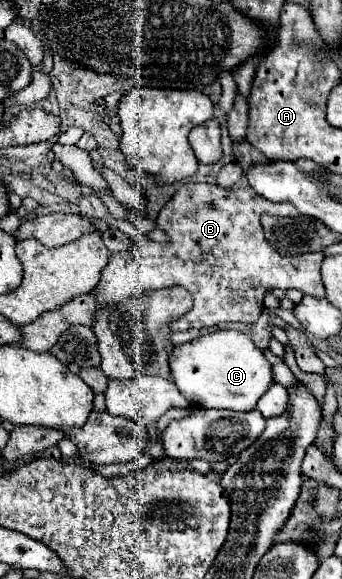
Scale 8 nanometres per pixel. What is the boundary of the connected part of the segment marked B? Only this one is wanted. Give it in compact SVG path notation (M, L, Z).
M194 182L180 186L178 192L172 196L172 200L160 210L160 228L168 234L168 240L158 244L152 242L150 238L136 238L136 240L132 238L134 248L110 256L108 268L102 270L102 278L92 292L74 296L74 300L70 300L62 308L50 310L42 314L36 322L22 326L24 332L22 346L36 352L48 352L56 344L60 334L66 332L66 328L74 324L92 326L92 320L96 320L96 314L104 306L118 306L140 292L154 292L172 286L186 288L194 298L194 306L190 308L190 312L184 314L184 318L170 322L170 330L174 332L202 330L210 326L220 326L222 322L256 322L262 313L262 300L268 288L280 288L280 290L294 288L300 290L302 294L324 298L326 292L322 288L322 276L320 276L320 264L324 260L322 252L304 254L304 256L280 256L264 238L264 228L260 222L262 214L282 216L284 214L282 208L294 208L294 206L288 202L274 204L264 196L256 196L252 188L220 188L214 184L194 184Z

